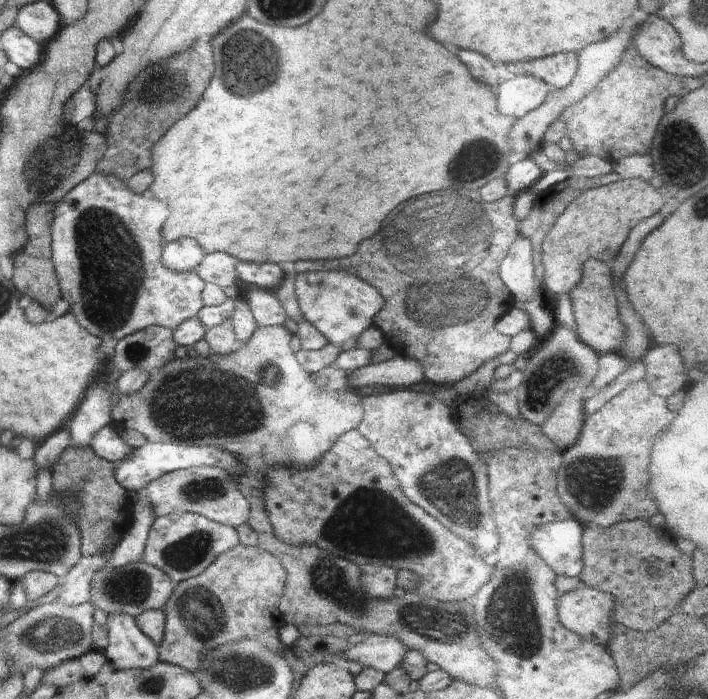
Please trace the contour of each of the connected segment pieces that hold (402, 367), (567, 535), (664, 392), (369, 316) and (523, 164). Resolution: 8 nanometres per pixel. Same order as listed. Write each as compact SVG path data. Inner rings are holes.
M396 356L383 363L370 363L347 374L345 383L354 388L366 388L370 384L384 384L384 386L414 386L422 380L422 368L416 360Z
M576 520L548 524L532 536L535 549L556 574L578 576L582 570L583 546L580 546L580 524Z
M654 346L646 354L648 374L646 380L658 396L670 398L688 384L688 368L678 352L672 346Z
M344 270L304 272L298 274L295 292L302 316L326 338L341 350L355 348L356 339L372 324L377 312L384 306L384 297L370 283L358 275Z
M530 156L515 158L504 176L509 194L516 198L531 190L543 174Z

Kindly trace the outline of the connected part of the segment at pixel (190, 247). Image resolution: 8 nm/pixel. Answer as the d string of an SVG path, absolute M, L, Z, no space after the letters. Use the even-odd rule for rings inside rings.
M182 238L178 242L170 242L164 246L162 254L162 264L166 268L172 268L174 272L186 272L194 270L204 258L204 252L196 240Z

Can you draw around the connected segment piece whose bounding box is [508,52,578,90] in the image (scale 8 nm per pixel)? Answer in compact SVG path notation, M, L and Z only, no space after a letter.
M556 54L548 58L538 58L538 60L528 60L520 64L508 64L508 70L512 74L532 74L536 78L544 78L552 89L564 89L568 86L576 72L578 72L578 60L574 54Z

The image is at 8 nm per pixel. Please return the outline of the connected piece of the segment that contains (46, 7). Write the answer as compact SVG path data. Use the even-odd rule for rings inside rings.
M38 1L23 6L17 12L15 26L32 40L42 44L59 31L60 18L50 1Z

